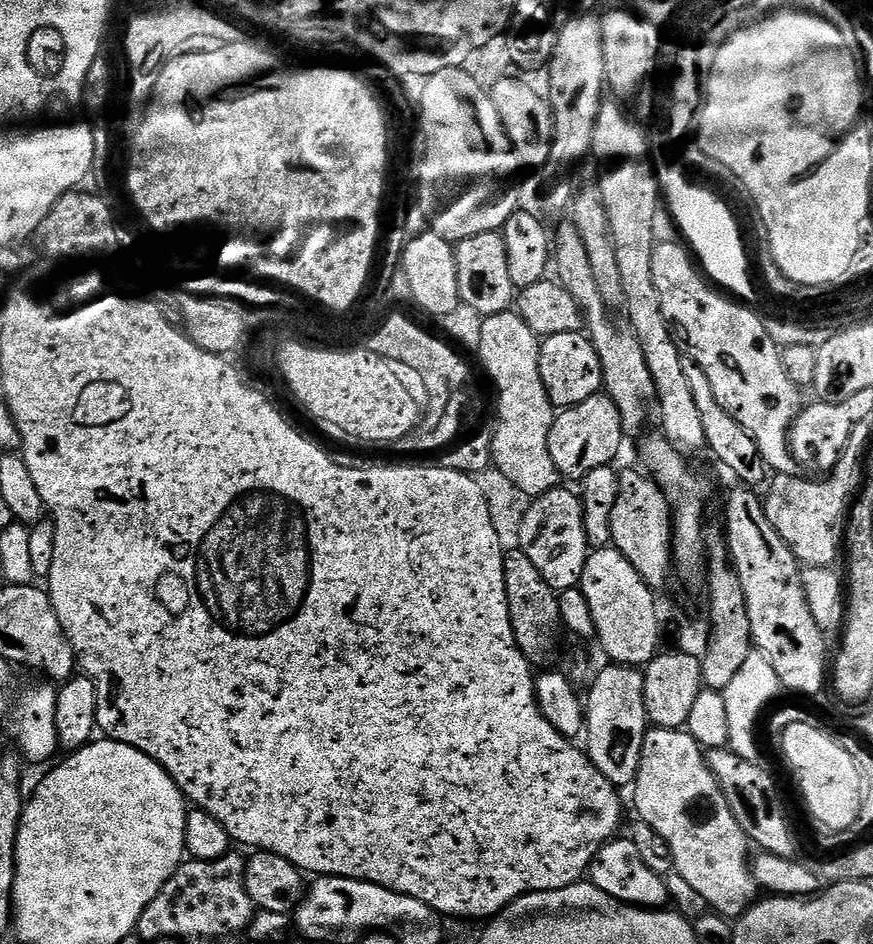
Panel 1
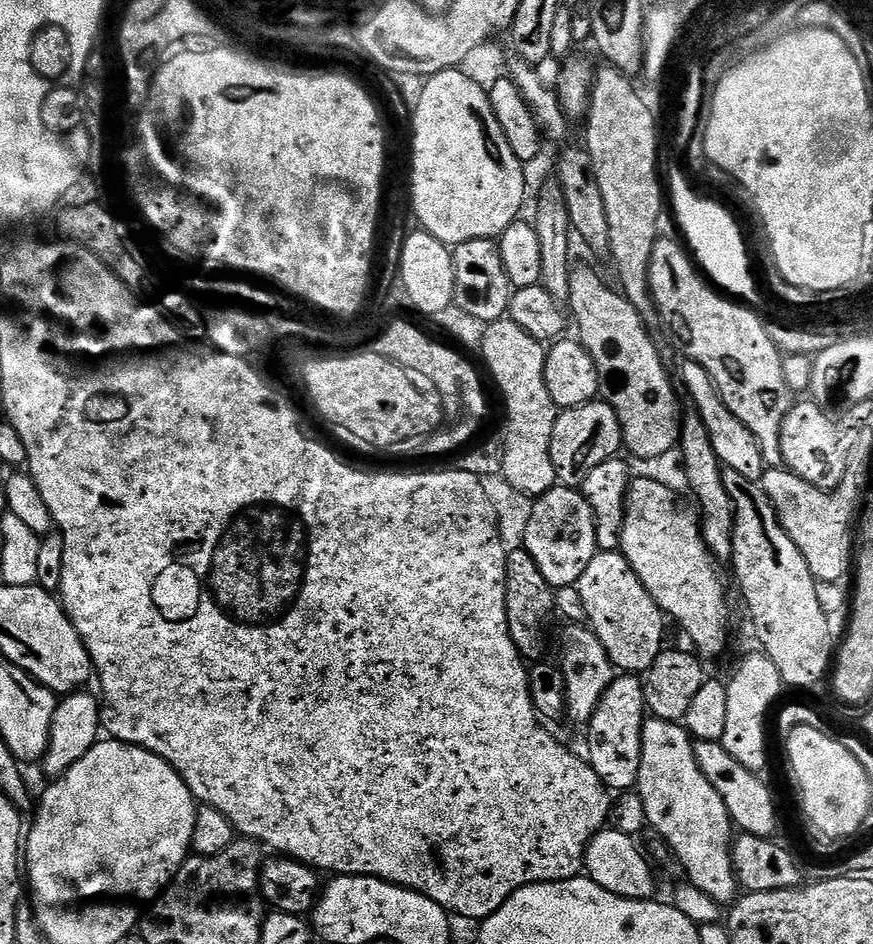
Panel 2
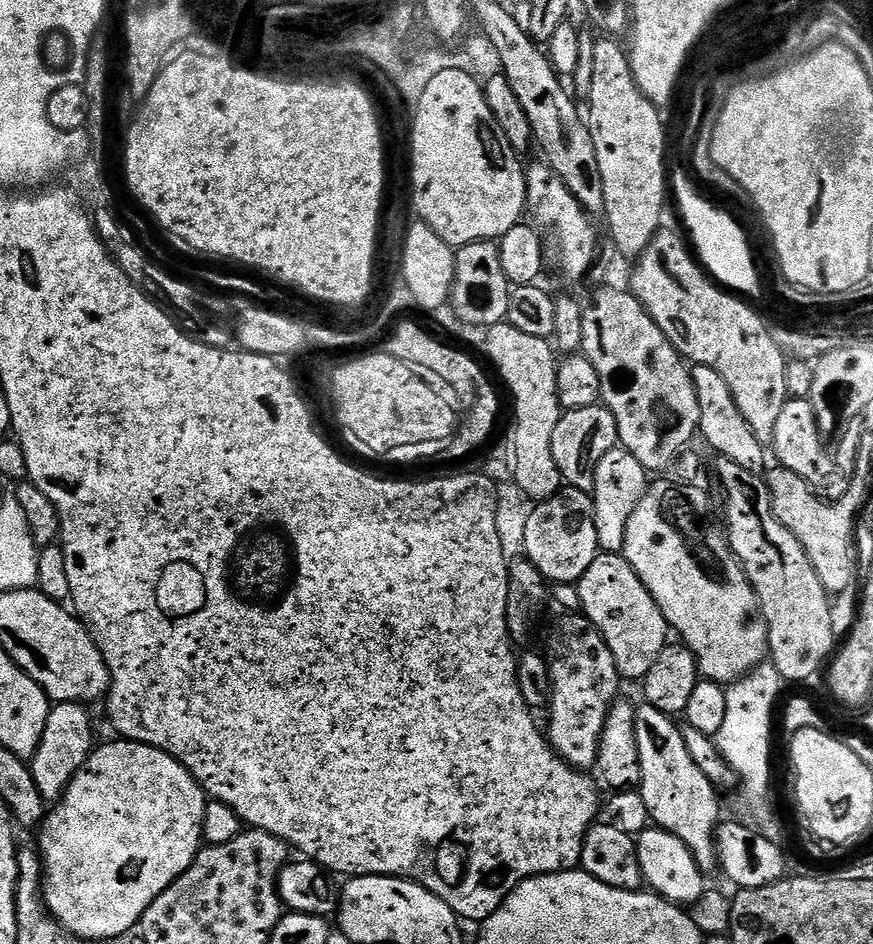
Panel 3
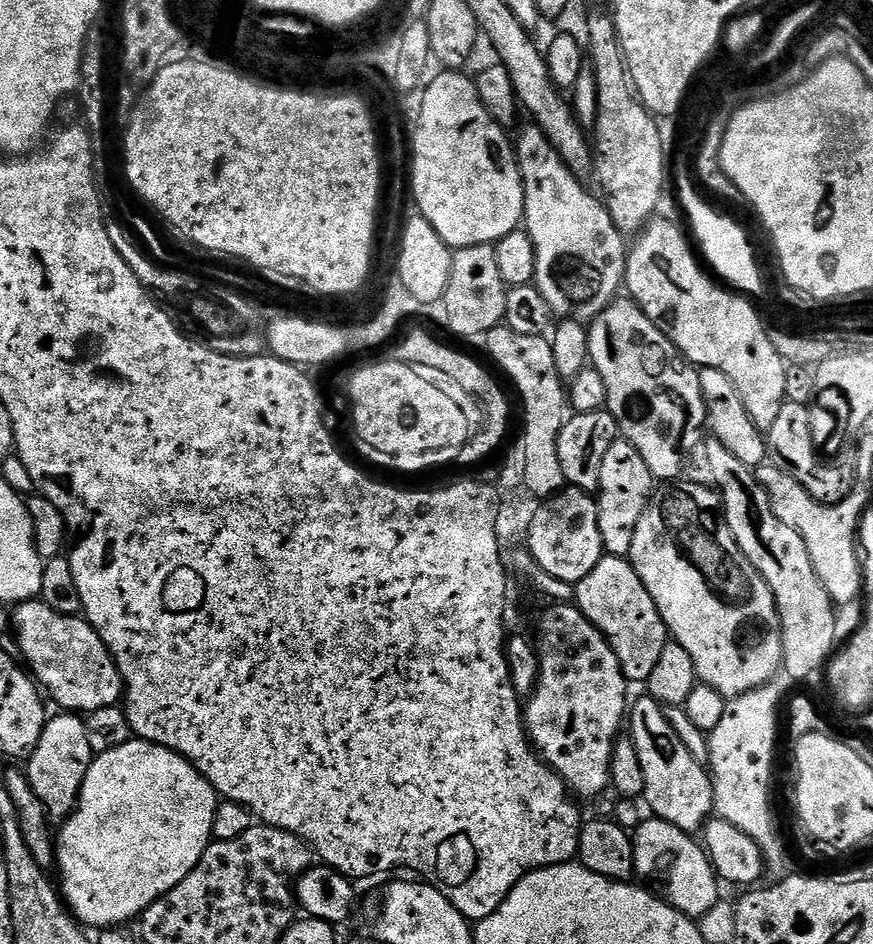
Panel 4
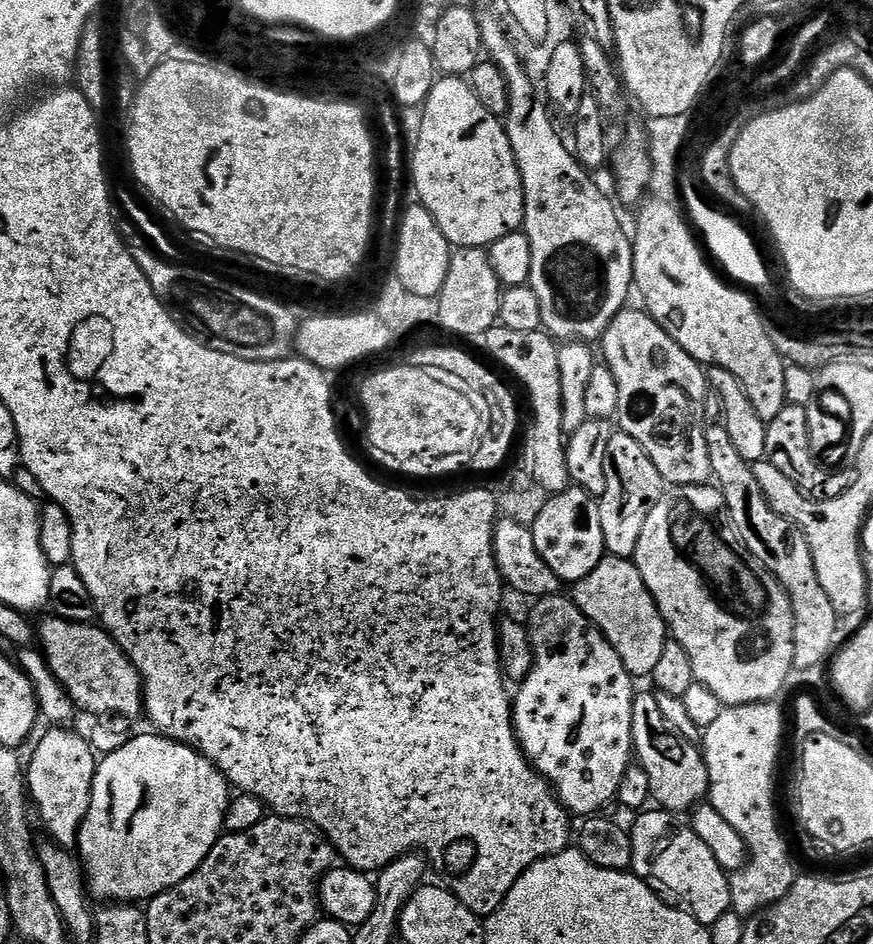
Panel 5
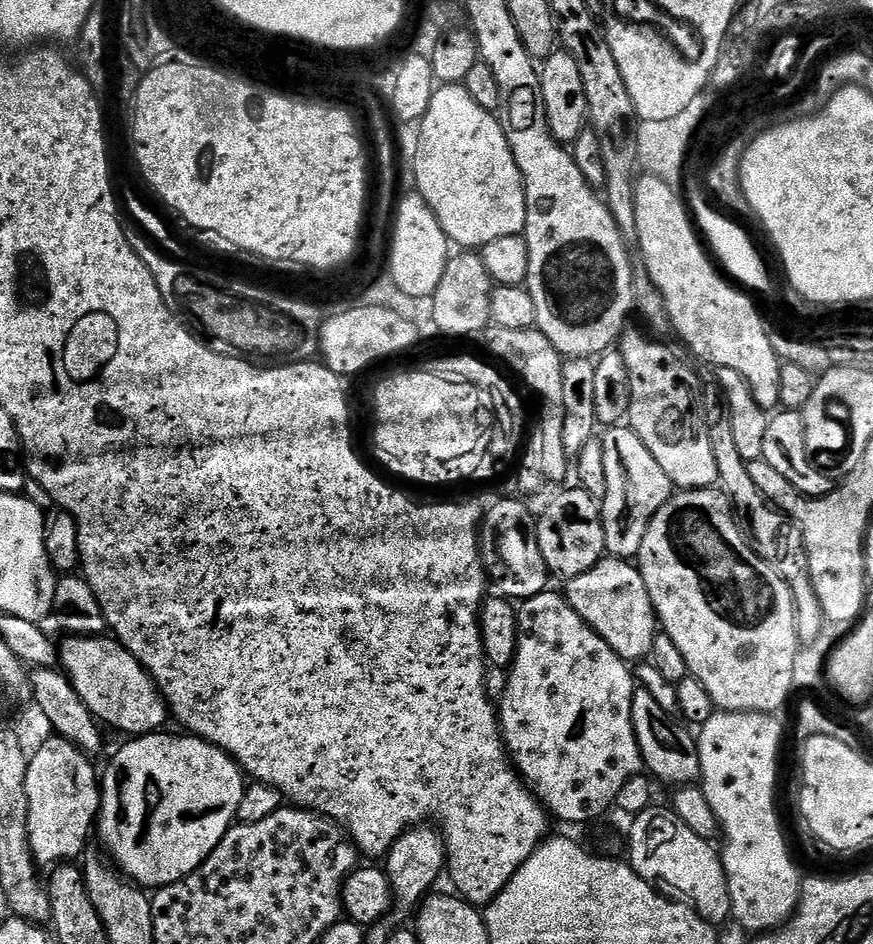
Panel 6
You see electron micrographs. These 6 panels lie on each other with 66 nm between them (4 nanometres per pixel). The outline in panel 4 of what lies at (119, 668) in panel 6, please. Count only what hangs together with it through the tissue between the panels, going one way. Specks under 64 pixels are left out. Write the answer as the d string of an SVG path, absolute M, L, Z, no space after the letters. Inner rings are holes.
M37 598L35 600L23 600L21 604L15 605L14 611L10 616L10 628L14 633L15 642L21 648L21 654L25 661L28 660L27 667L30 669L31 675L34 677L35 683L39 685L41 689L46 690L52 695L52 700L57 704L57 709L65 712L71 712L73 714L89 714L94 711L102 710L103 707L114 707L121 703L124 694L124 679L122 674L118 670L118 666L114 662L114 658L110 654L110 650L102 642L102 638L99 634L92 629L88 624L88 621L80 616L67 616L66 614L58 614L58 610L54 610L50 606L46 606L44 601Z

